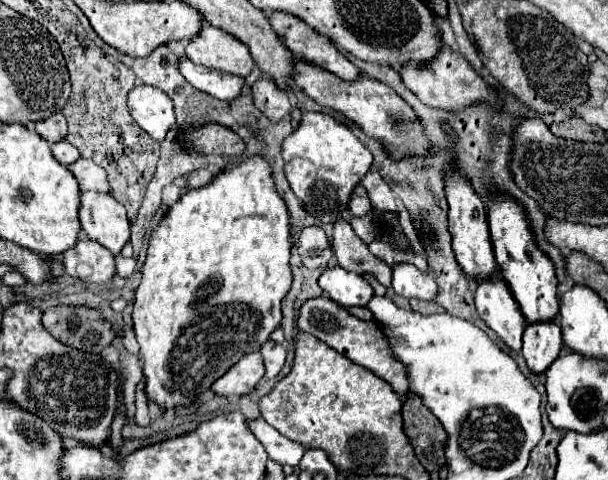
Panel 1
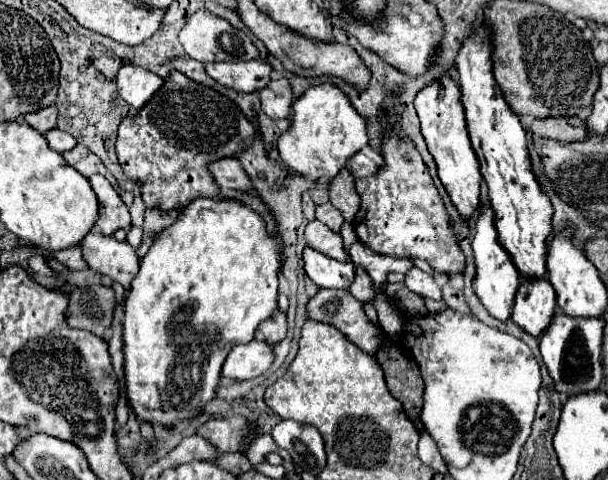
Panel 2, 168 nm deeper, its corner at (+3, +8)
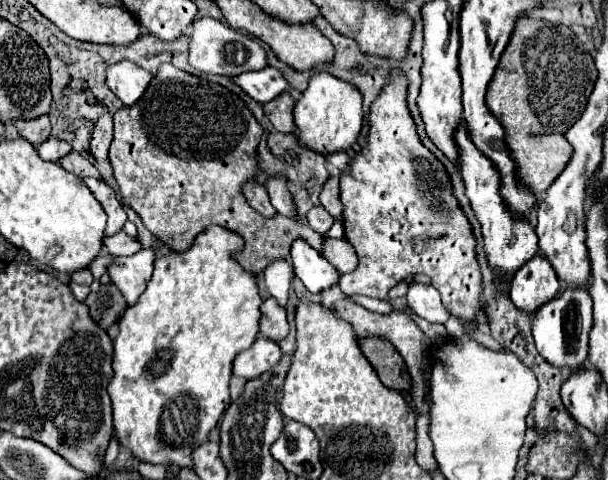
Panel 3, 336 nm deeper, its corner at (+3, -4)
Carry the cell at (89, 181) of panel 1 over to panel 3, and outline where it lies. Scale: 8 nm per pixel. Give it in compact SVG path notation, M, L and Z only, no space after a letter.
M70 152L70 154L66 154L64 158L60 158L58 160L60 162L60 166L64 168L64 170L68 170L68 172L72 172L72 174L76 174L76 176L80 176L80 178L88 178L88 176L94 176L94 178L100 178L100 174L98 174L98 170L84 158L84 156L80 156L78 152Z

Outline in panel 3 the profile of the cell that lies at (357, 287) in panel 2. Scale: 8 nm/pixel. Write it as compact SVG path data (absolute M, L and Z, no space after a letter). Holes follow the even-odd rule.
M390 70L386 86L370 106L370 130L366 144L352 154L352 168L348 168L348 172L340 172L344 238L358 254L358 268L352 274L340 274L340 290L346 296L362 294L384 300L388 290L398 282L414 274L426 274L432 278L432 286L440 292L448 312L468 326L476 322L478 312L482 310L482 274L476 260L476 238L460 202L452 194L452 180L444 164L418 138L406 96L406 76L400 70ZM426 180L434 180L434 190Z

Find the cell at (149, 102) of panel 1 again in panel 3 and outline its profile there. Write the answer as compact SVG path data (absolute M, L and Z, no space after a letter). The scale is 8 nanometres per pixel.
M120 60L116 64L110 64L106 70L106 86L122 100L122 104L132 106L136 100L146 92L152 74L138 64L132 64L130 60Z

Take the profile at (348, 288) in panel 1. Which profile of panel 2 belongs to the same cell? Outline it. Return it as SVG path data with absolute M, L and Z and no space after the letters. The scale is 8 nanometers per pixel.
M304 248L304 270L318 288L348 288L356 278L352 262L338 262L312 248Z

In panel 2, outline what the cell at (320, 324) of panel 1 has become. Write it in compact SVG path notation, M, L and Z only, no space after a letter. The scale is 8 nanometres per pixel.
M318 290L306 304L306 316L316 322L332 324L338 328L352 344L356 344L360 350L368 352L370 356L376 356L376 348L380 346L380 328L376 328L364 314L362 302L356 300L348 290Z

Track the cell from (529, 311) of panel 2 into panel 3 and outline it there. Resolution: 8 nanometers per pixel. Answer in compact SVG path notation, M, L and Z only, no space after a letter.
M534 256L512 276L510 282L510 298L512 302L526 310L536 312L544 302L552 300L560 290L560 282L556 272L552 272L552 264L544 260L544 256Z

